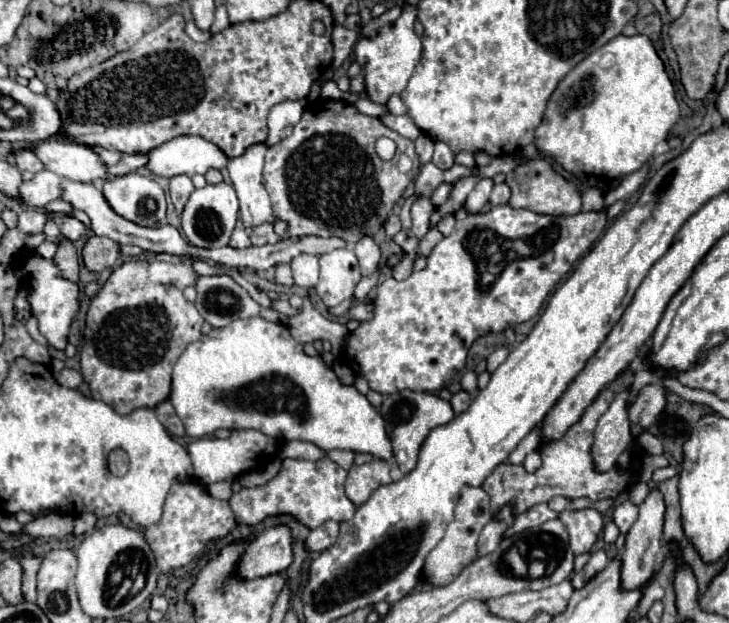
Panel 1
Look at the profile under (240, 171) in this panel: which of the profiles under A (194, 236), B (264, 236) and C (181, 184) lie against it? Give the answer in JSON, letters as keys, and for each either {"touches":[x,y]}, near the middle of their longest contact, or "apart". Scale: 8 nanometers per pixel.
{"A":{"touches":[237,200]},"B":{"touches":[260,224]},"C":"apart"}

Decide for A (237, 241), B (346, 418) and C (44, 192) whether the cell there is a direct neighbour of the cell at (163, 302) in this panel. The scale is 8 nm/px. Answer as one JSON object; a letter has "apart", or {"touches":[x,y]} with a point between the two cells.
{"A":"apart","B":{"touches":[175,363]},"C":"apart"}

